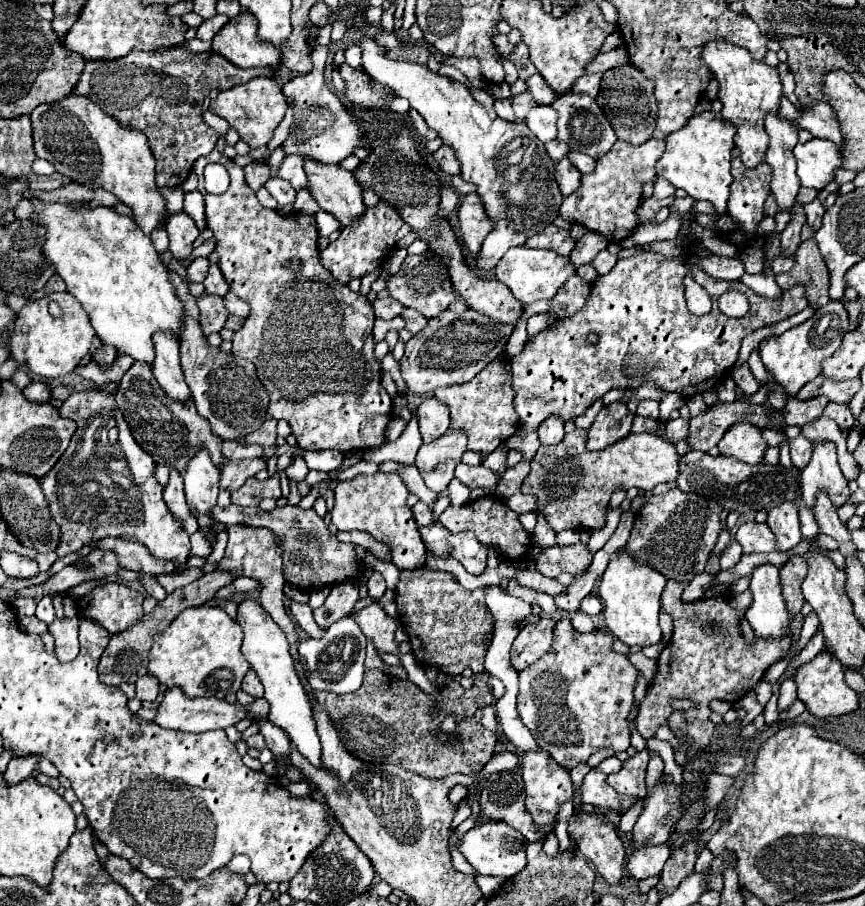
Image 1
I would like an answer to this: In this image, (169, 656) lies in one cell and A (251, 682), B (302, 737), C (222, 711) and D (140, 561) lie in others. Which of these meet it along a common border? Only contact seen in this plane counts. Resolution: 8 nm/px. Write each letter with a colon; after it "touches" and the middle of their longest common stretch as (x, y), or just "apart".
A: touches (242, 678)
B: touches (241, 644)
C: touches (196, 696)
D: apart

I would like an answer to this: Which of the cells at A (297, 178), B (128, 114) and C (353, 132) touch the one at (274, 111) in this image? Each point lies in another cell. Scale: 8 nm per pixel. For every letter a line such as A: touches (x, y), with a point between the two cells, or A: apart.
A: apart
B: touches (247, 81)
C: touches (284, 96)

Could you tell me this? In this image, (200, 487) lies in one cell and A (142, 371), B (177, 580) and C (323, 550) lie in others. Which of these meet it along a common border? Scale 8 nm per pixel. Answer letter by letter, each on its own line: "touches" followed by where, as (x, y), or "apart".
A: touches (196, 454)
B: apart
C: touches (211, 514)

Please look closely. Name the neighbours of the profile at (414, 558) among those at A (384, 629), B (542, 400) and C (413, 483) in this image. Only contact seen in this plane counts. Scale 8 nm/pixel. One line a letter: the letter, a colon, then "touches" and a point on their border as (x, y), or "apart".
A: apart
B: apart
C: touches (404, 482)

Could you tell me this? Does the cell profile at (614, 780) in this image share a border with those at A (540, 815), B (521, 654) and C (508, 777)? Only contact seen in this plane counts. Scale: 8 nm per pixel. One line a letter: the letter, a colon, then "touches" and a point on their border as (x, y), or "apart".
A: apart
B: apart
C: apart

